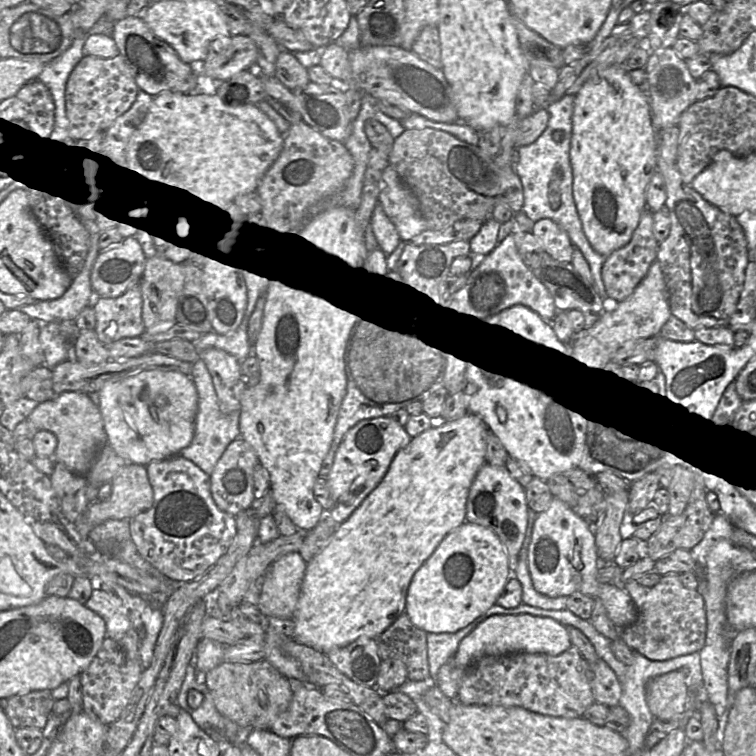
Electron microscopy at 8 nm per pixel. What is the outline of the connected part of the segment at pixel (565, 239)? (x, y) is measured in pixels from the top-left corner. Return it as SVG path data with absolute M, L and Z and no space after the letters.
M539 219L534 223L531 233L540 240L545 252L553 259L567 263L572 261L574 246L567 232L555 221Z

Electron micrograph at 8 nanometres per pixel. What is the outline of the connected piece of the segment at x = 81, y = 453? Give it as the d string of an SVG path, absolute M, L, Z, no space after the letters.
M68 391L51 400L40 402L27 419L38 431L47 430L57 437L57 448L53 458L36 456L30 461L37 470L49 477L54 471L55 463L64 464L73 473L86 474L99 448L107 442L99 406L95 405L85 392Z

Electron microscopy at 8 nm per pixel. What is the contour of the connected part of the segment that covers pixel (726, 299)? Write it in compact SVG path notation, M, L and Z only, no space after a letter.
M660 154L657 159L657 171L663 176L666 186L665 207L671 219L671 230L666 240L659 244L656 260L665 279L671 314L693 330L727 327L743 289L745 269L749 263L747 239L743 228L737 222L736 216L723 212L706 201L693 189L692 184L684 183L676 163L667 163Z

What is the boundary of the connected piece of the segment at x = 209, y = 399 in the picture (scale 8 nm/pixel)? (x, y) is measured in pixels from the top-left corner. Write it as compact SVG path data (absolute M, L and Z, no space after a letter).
M198 359L193 364L190 377L197 390L198 410L195 418L193 439L186 448L180 451L179 455L192 461L202 471L210 475L228 445L240 437L240 411L235 411L232 414L224 414L221 412L211 375L201 359Z

